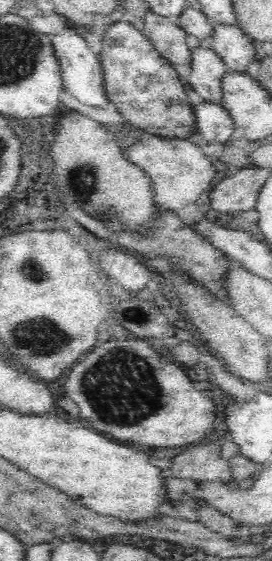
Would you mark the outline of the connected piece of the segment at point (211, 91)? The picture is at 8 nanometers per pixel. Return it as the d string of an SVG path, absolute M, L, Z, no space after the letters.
M196 46L190 50L190 74L187 84L206 101L222 103L221 76L226 73L222 59L210 48Z

